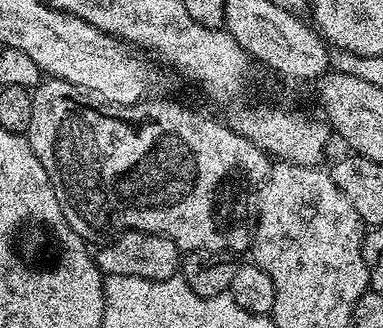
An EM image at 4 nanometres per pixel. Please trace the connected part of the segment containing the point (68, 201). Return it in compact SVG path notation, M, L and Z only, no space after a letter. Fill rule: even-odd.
M54 77L41 81L32 90L34 112L26 137L34 156L46 168L66 224L85 240L104 240L123 231L140 230L169 238L181 252L247 251L252 245L250 223L258 206L258 191L268 181L269 155L250 144L231 125L223 126L180 102L154 98L132 106L117 106L97 100L65 78Z

